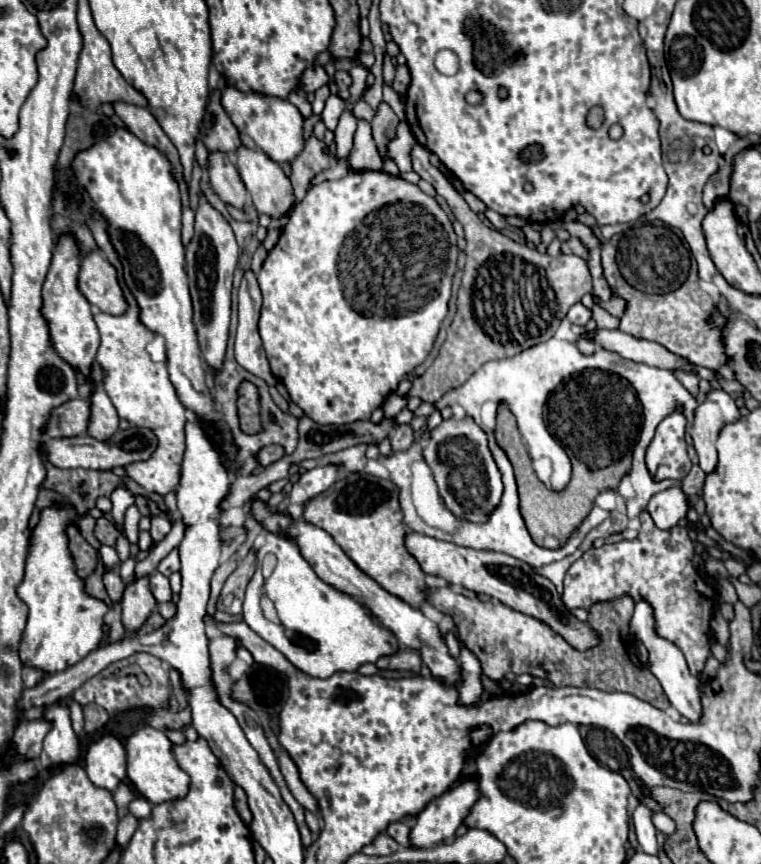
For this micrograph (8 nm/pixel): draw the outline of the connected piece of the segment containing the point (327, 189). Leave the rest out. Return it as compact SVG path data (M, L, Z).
M352 171L338 181L324 181L314 185L306 197L296 205L294 213L290 215L288 223L282 229L282 235L274 249L268 253L260 273L258 283L262 289L262 311L258 321L258 331L262 337L262 345L266 349L266 357L274 377L278 377L288 393L290 399L312 419L320 425L344 425L354 421L368 421L372 411L378 409L384 399L396 389L396 385L406 379L406 375L418 367L430 353L434 339L438 335L440 323L448 313L448 299L452 277L456 271L456 233L448 215L436 203L434 197L428 197L420 191L418 185L404 181L402 177L392 177L386 171Z

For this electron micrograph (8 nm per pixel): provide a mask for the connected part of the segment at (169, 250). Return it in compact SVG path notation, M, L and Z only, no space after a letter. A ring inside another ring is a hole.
M116 127L110 137L94 143L86 151L78 151L72 161L72 171L96 211L108 223L106 231L122 263L124 283L140 307L140 321L152 333L166 339L168 373L178 399L194 413L214 413L214 417L222 421L214 397L206 387L192 325L192 301L184 271L184 245L180 239L182 197L178 179L172 173L172 163L158 147L146 145L126 127Z

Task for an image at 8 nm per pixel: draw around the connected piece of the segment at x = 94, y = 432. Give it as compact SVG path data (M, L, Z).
M94 387L88 401L90 401L88 435L98 441L106 441L106 437L112 437L118 429L120 419L116 415L116 409L102 387Z

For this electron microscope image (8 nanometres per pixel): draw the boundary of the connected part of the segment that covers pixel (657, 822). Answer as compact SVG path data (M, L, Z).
M654 813L654 815L652 815L652 823L654 823L656 829L660 829L662 833L666 833L668 837L676 831L674 821L672 821L668 815L664 815L664 813Z

